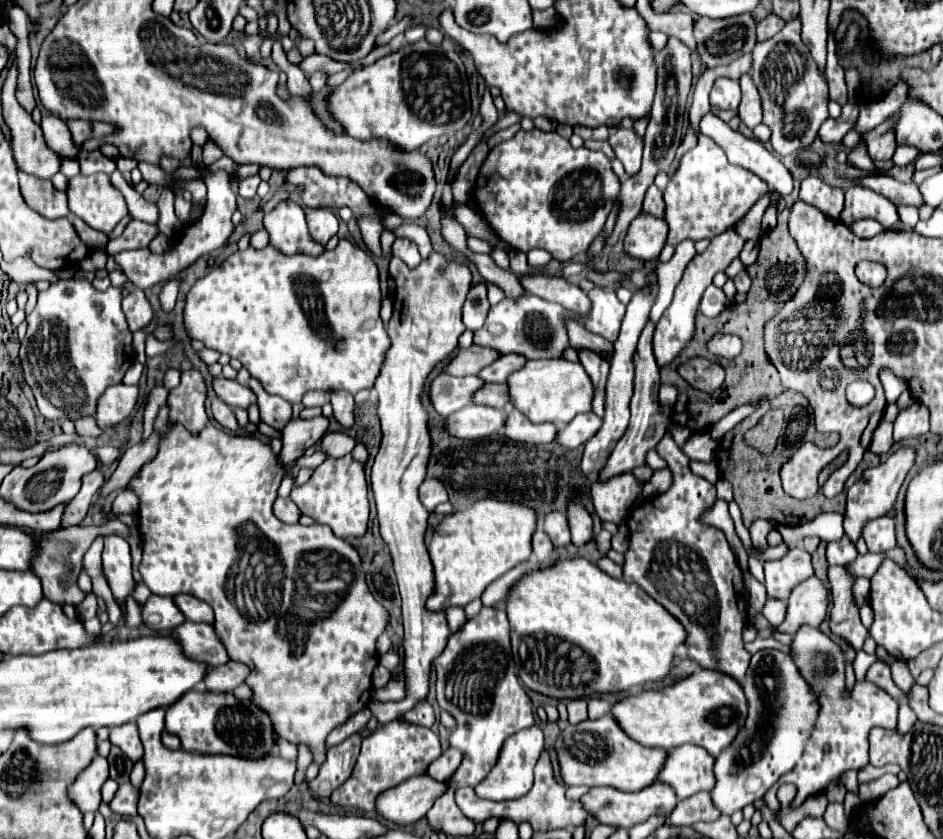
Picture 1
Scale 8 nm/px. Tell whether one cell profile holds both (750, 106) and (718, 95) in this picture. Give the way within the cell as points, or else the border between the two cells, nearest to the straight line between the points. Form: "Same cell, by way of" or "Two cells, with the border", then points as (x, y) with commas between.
Two cells, with the border (738, 110), (738, 106), (740, 105), (742, 99), (742, 91), (739, 85), (739, 80)

